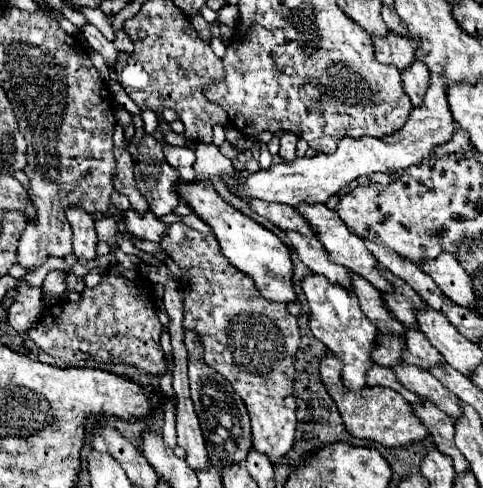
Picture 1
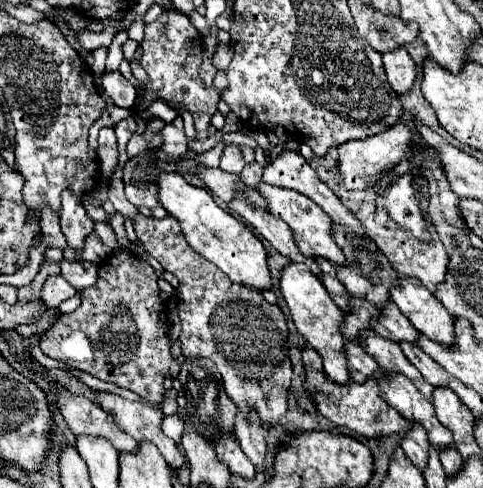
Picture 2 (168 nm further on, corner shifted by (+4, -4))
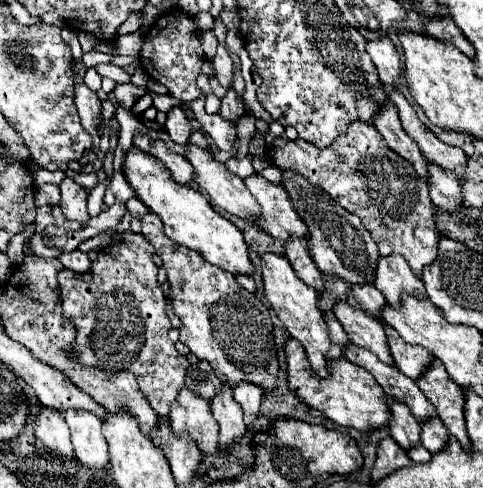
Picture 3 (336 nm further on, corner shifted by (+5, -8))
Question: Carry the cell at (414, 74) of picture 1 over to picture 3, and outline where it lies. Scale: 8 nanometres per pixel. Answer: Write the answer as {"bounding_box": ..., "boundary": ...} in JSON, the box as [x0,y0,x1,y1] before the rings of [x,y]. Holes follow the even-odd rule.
{"bounding_box":[366,38,402,86],"boundary":[[[382,38],[382,40],[374,40],[374,42],[366,42],[366,52],[372,56],[382,84],[394,86],[400,80],[402,68],[400,68],[400,58],[398,58],[398,52],[396,52],[396,46],[392,44],[392,40]]]}

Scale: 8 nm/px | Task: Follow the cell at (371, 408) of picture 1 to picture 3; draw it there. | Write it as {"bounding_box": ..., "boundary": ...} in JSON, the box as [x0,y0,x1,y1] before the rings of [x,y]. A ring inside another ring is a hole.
{"bounding_box":[286,340,390,432],"boundary":[[[298,340],[286,342],[286,358],[288,358],[288,386],[310,408],[316,408],[336,424],[356,428],[358,432],[370,432],[372,428],[388,426],[390,422],[388,398],[382,392],[382,388],[378,388],[378,382],[374,380],[374,376],[370,376],[370,372],[342,358],[328,364],[330,378],[320,378],[308,366],[310,362],[306,360],[306,352],[302,344],[298,344]]]}

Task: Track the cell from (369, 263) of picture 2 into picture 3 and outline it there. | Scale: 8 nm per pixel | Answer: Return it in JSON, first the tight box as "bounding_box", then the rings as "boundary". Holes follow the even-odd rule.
{"bounding_box":[284,170,378,284],"boundary":[[[286,170],[284,174],[284,188],[294,200],[294,208],[300,214],[300,218],[306,222],[310,230],[308,248],[318,264],[318,268],[328,276],[338,276],[350,284],[374,284],[376,266],[378,266],[378,246],[372,240],[370,232],[362,226],[360,218],[356,214],[346,212],[342,206],[338,206],[324,190],[308,182],[298,172]]]}

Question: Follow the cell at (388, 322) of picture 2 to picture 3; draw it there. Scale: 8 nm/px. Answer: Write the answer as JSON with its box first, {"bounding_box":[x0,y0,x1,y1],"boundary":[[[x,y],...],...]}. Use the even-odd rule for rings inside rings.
{"bounding_box":[348,284,386,320],"boundary":[[[370,284],[352,286],[352,292],[348,296],[348,302],[354,304],[354,306],[364,308],[372,316],[376,316],[378,320],[382,316],[382,308],[386,308],[386,298],[374,286],[370,286]]]}

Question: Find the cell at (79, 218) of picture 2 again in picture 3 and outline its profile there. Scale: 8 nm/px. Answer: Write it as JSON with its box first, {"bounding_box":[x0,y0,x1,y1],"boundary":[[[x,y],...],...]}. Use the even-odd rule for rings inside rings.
{"bounding_box":[60,178,90,224],"boundary":[[[64,178],[64,182],[60,184],[60,190],[62,190],[60,208],[62,208],[62,214],[66,216],[66,220],[76,220],[80,224],[86,224],[90,220],[90,216],[86,212],[88,192],[70,178]]]}

